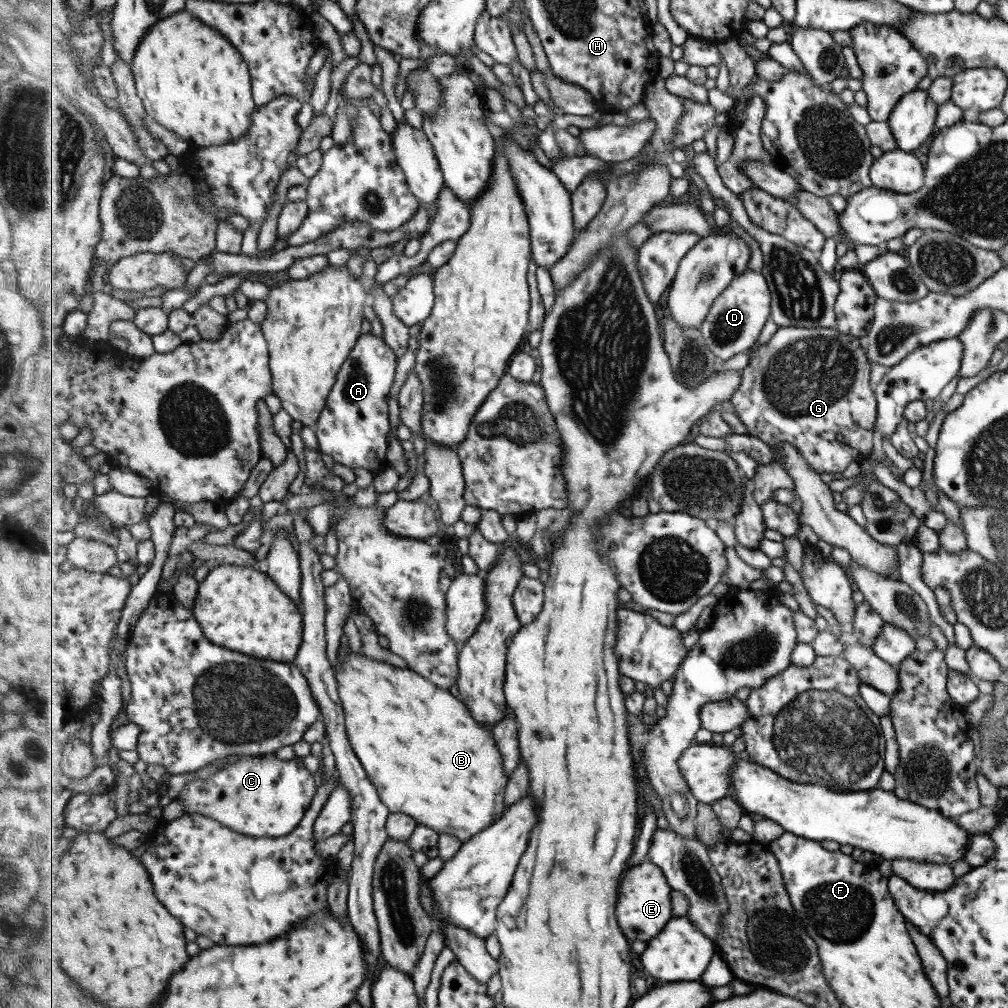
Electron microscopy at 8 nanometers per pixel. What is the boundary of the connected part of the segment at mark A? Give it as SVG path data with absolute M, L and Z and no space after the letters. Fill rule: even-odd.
M372 331L361 335L357 341L356 348L352 350L351 356L345 361L340 370L337 382L328 396L328 402L321 413L320 420L315 427L320 453L329 455L333 460L352 470L367 469L373 473L381 474L387 469L387 452L389 452L389 392L395 380L395 370L399 364L396 351L389 346L388 342L380 335Z

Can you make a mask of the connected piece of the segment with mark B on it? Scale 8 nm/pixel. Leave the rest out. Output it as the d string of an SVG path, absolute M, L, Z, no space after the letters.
M360 650L350 652L344 662L339 660L338 664L335 664L335 670L337 670L340 697L343 708L345 708L350 743L354 748L355 754L363 763L372 783L377 787L381 800L389 807L392 813L408 814L415 818L419 825L428 826L438 833L446 832L453 836L457 835L463 842L471 840L473 836L489 828L504 816L506 811L506 789L508 788L510 776L506 773L503 755L497 746L497 741L494 739L493 728L483 726L477 719L473 718L472 711L469 710L464 700L453 696L449 689L433 684L428 678L413 669L396 668L385 662L373 660L365 656Z

